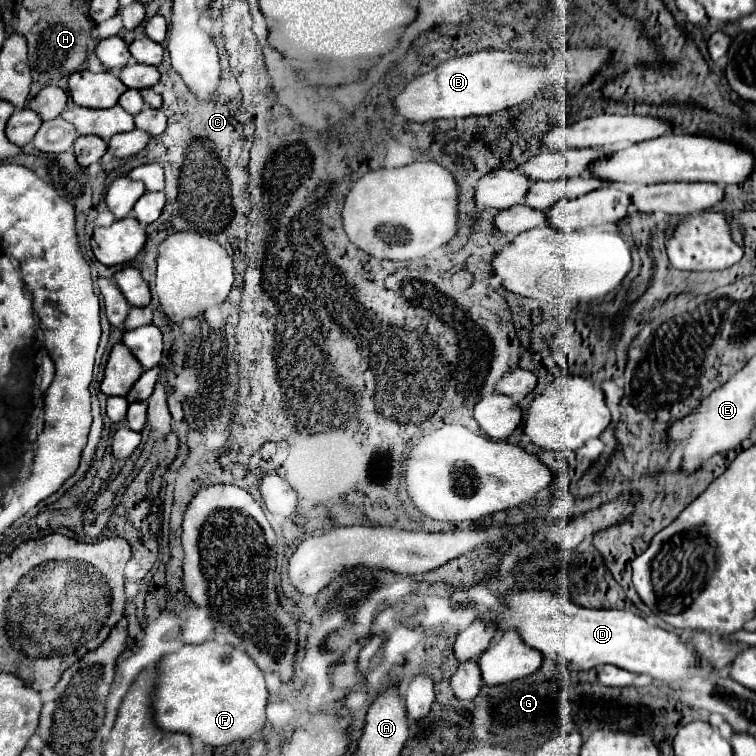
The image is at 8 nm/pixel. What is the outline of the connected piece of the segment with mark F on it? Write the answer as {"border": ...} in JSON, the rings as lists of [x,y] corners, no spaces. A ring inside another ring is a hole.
{"border":[[[217,642],[183,646],[179,652],[165,654],[155,672],[153,718],[163,732],[183,732],[217,748],[229,742],[243,742],[265,724],[265,678],[243,650]]]}

